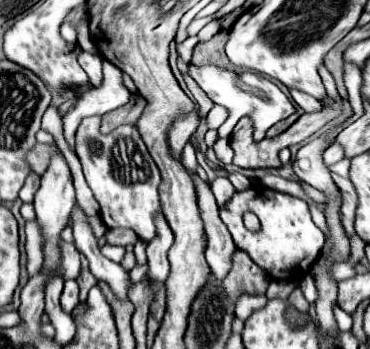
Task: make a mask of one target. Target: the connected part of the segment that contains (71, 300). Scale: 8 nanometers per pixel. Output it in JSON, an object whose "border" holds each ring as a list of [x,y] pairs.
{"border":[[[66,281],[64,283],[64,291],[60,297],[60,305],[66,313],[70,313],[78,303],[78,283],[76,281]]]}

